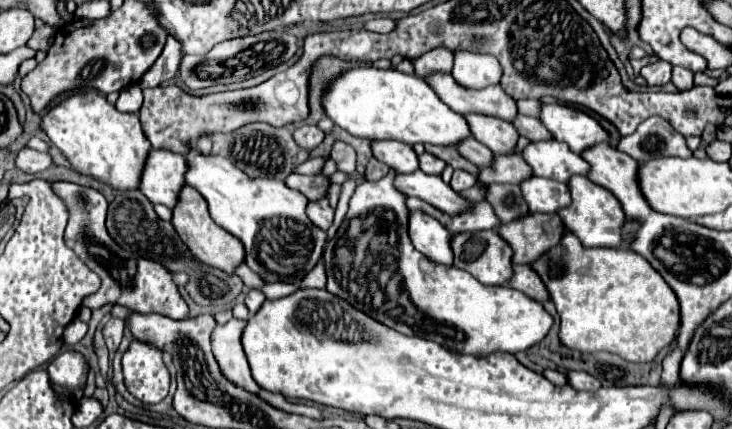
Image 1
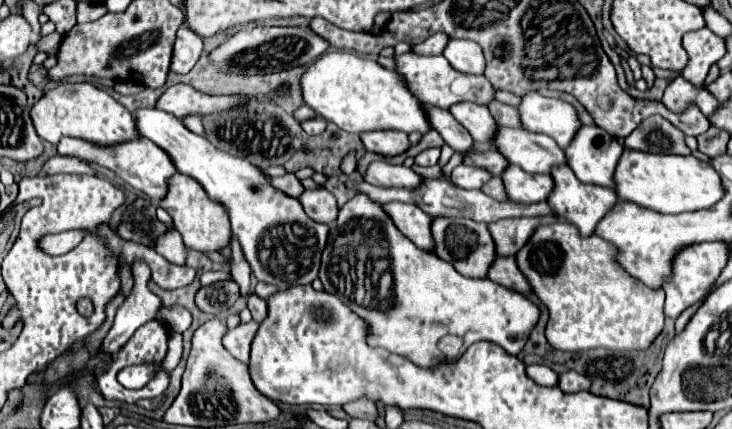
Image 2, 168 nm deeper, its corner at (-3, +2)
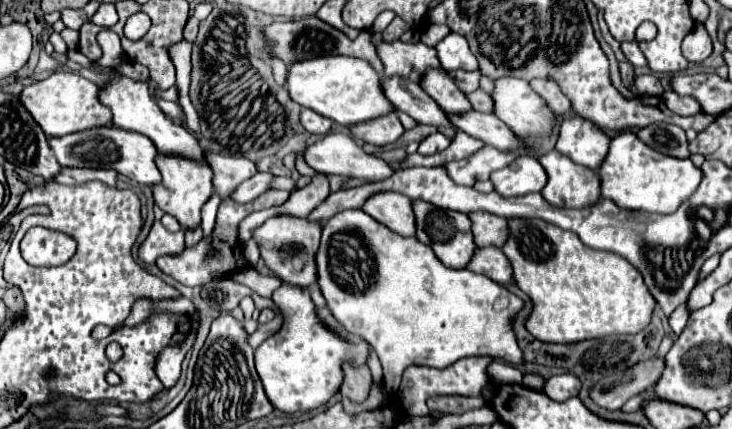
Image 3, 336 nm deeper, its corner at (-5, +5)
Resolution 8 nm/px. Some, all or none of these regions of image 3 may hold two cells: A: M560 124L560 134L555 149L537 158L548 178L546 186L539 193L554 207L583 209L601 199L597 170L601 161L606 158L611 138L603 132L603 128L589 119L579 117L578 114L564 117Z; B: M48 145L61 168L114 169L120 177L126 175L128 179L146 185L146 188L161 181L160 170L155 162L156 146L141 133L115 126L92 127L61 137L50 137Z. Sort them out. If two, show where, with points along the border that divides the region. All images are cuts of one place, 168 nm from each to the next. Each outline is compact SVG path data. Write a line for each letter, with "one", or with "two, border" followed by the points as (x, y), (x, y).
A: two, border (555, 150), (578, 163), (596, 170)
B: one

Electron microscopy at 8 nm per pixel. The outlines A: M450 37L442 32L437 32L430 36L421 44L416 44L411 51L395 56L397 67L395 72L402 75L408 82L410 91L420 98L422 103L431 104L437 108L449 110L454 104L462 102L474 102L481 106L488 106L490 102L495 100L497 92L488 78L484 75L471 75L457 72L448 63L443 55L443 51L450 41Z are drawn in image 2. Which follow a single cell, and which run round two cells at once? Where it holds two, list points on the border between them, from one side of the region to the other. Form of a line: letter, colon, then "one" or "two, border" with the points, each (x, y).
A: two, border (411, 51), (423, 55), (442, 55)

